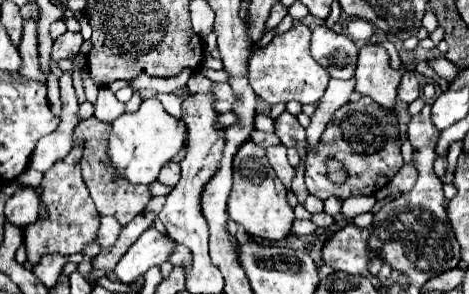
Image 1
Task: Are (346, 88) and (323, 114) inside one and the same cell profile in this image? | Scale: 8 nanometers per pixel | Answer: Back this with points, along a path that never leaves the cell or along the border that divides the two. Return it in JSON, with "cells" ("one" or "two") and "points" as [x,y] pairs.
{"cells":"one","points":[[336,101]]}

